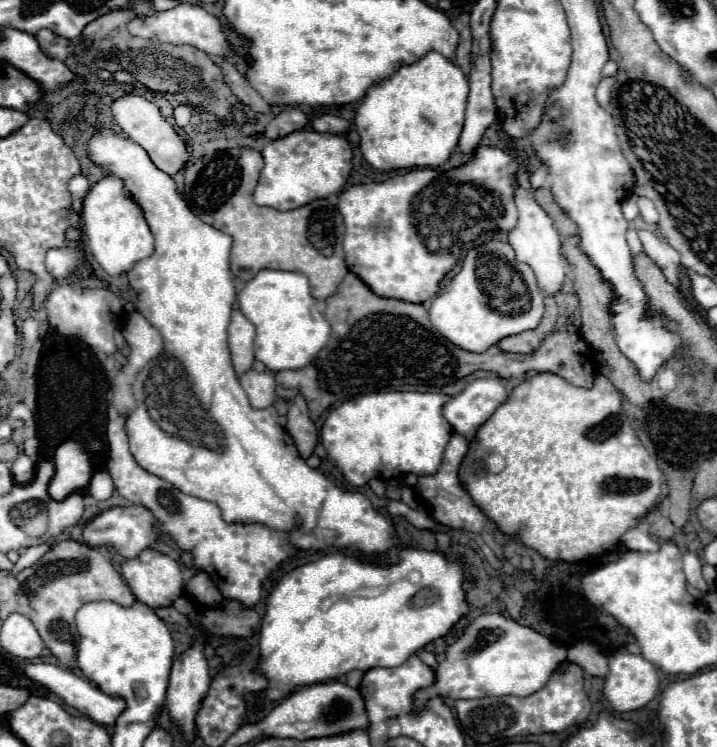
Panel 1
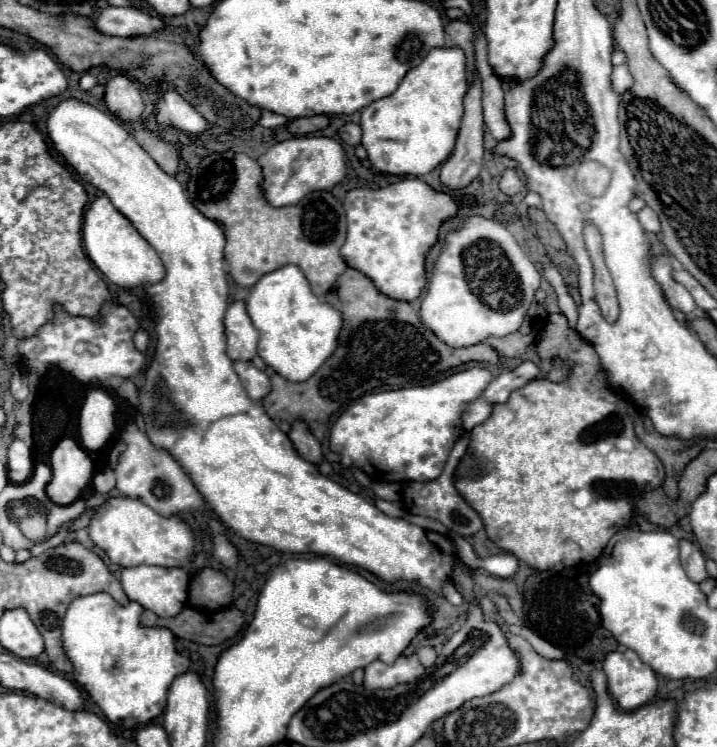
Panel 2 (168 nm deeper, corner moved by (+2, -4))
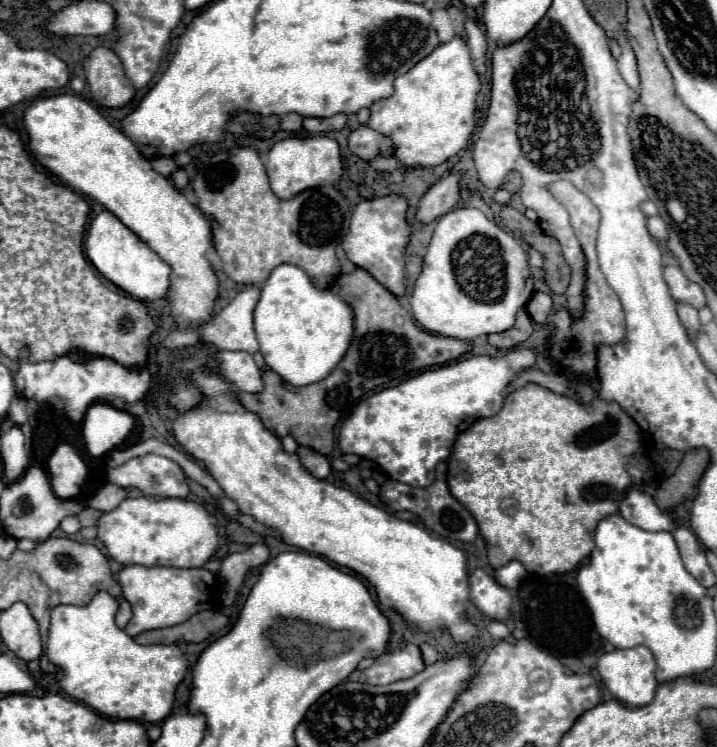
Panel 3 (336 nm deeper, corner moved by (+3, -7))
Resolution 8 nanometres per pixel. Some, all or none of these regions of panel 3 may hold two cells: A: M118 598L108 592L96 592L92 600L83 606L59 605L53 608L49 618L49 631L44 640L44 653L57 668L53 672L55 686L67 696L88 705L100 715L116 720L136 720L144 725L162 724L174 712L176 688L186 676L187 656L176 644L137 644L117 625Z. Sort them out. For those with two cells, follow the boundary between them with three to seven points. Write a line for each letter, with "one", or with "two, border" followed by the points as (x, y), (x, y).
A: one

